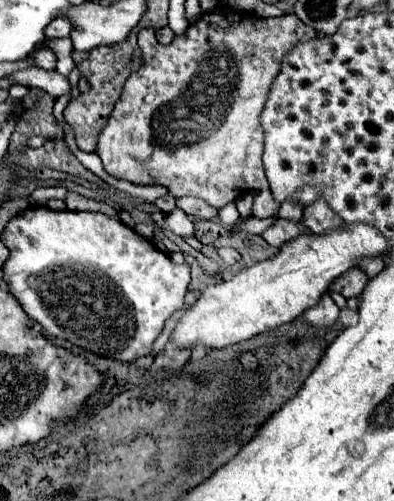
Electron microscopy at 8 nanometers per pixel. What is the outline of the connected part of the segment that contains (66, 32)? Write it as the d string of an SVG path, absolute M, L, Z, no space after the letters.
M62 16L60 20L54 20L50 26L48 26L48 38L60 38L60 36L70 36L72 32L72 22L70 18Z

